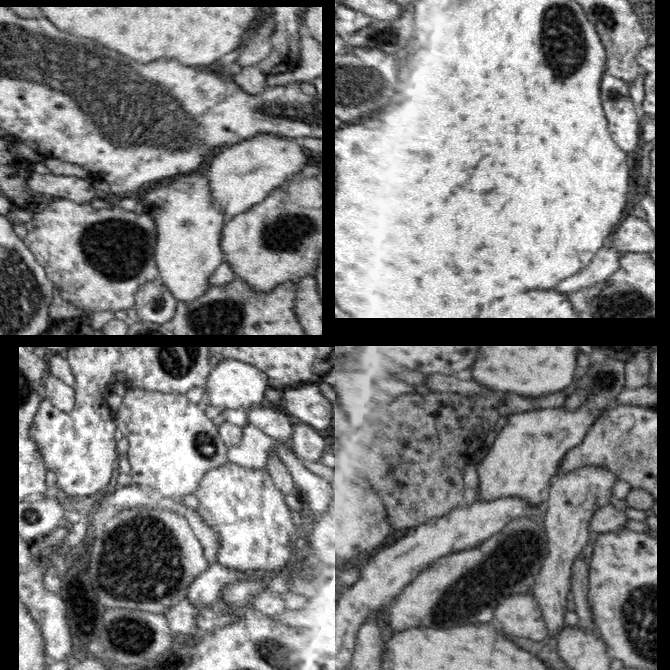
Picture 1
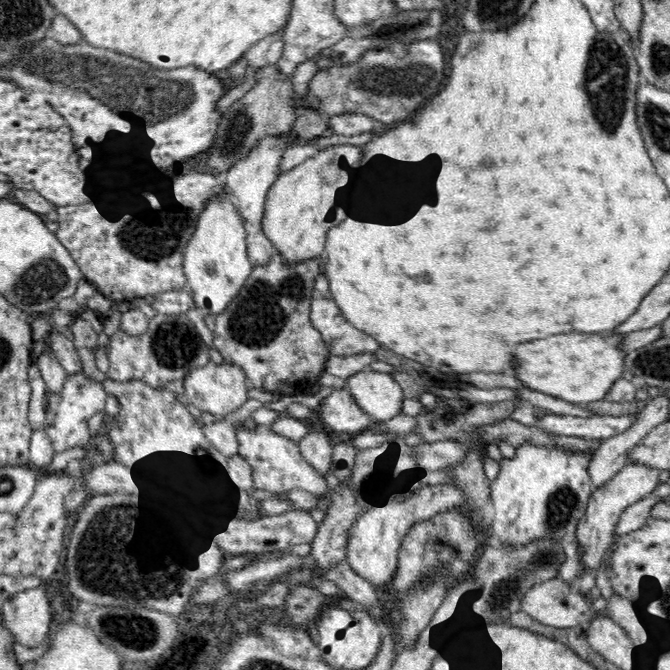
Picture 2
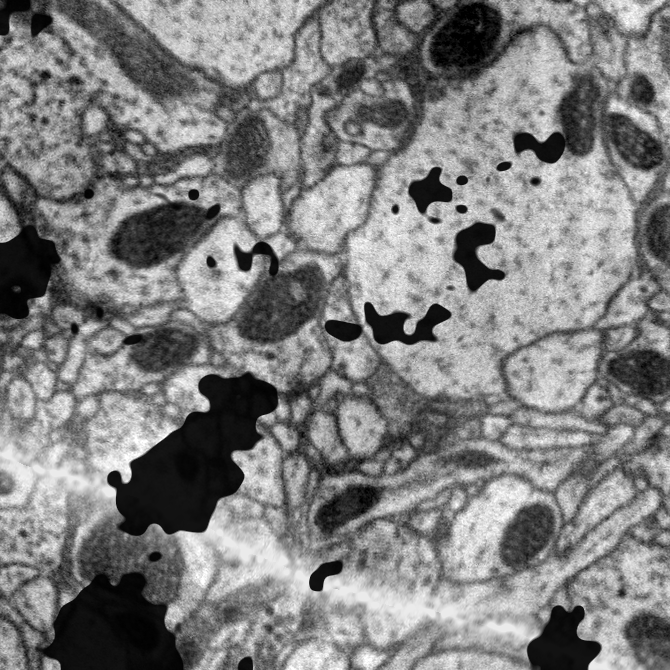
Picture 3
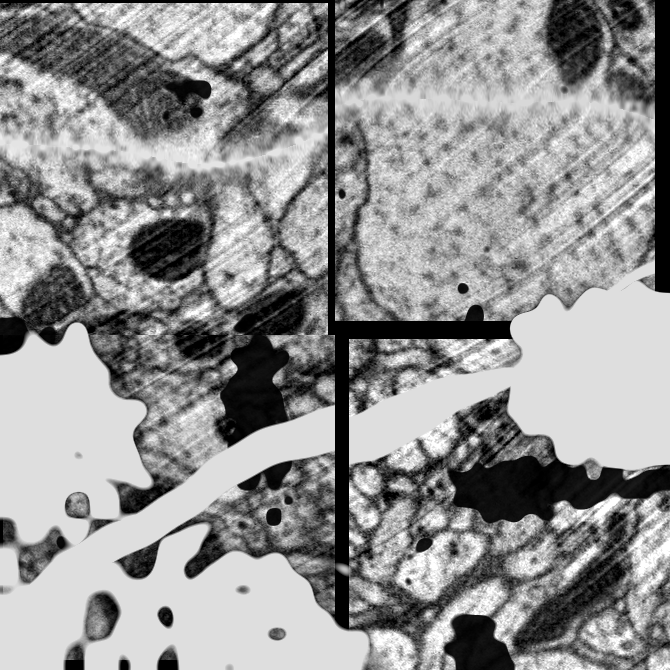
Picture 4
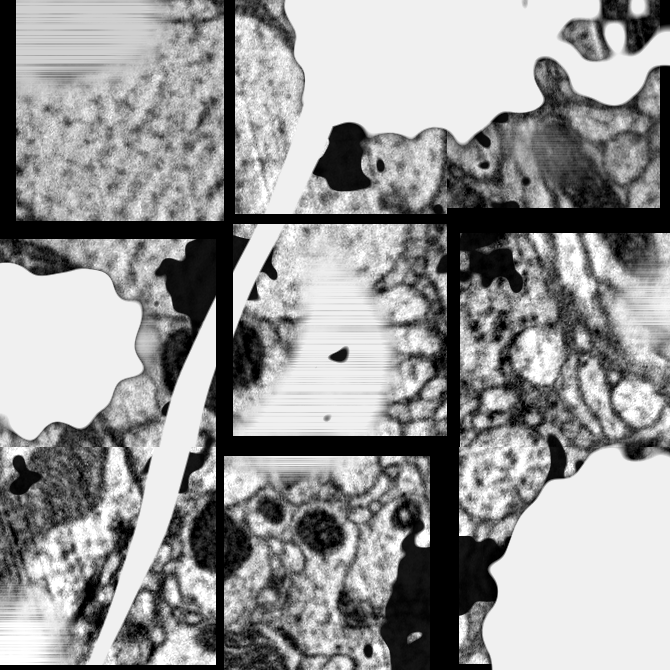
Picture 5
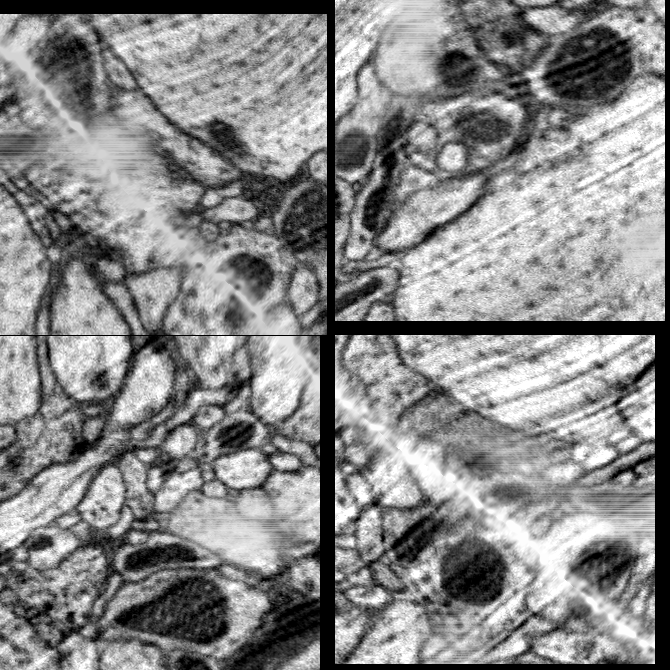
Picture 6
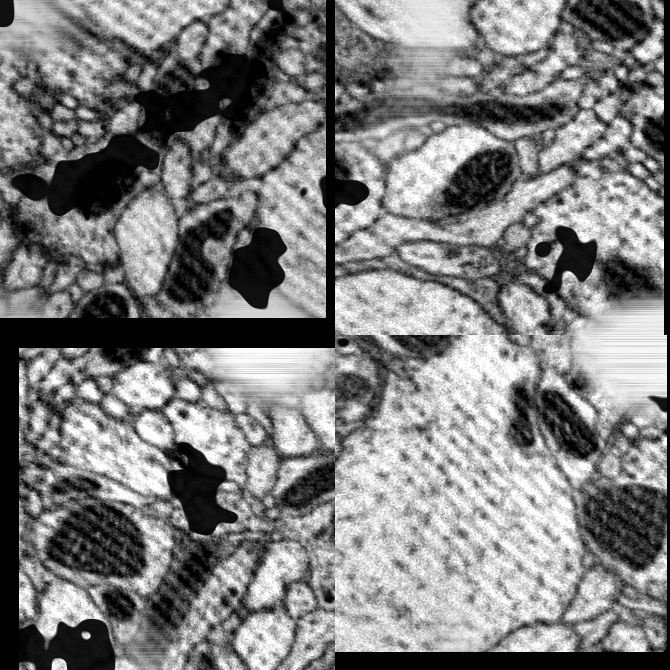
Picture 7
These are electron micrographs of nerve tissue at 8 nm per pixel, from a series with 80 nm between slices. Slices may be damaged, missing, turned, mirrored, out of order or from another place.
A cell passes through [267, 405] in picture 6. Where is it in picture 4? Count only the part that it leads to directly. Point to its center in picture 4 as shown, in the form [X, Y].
[237, 267]

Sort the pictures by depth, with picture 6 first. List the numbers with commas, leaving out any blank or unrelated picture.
6, 7, 3, 2, 4, 1, 5

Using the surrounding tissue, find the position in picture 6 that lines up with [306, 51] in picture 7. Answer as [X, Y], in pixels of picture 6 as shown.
[429, 122]

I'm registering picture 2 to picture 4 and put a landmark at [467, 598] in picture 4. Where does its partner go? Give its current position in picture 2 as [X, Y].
[417, 562]

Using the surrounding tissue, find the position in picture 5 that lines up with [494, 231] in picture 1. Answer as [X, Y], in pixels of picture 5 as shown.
[270, 141]

